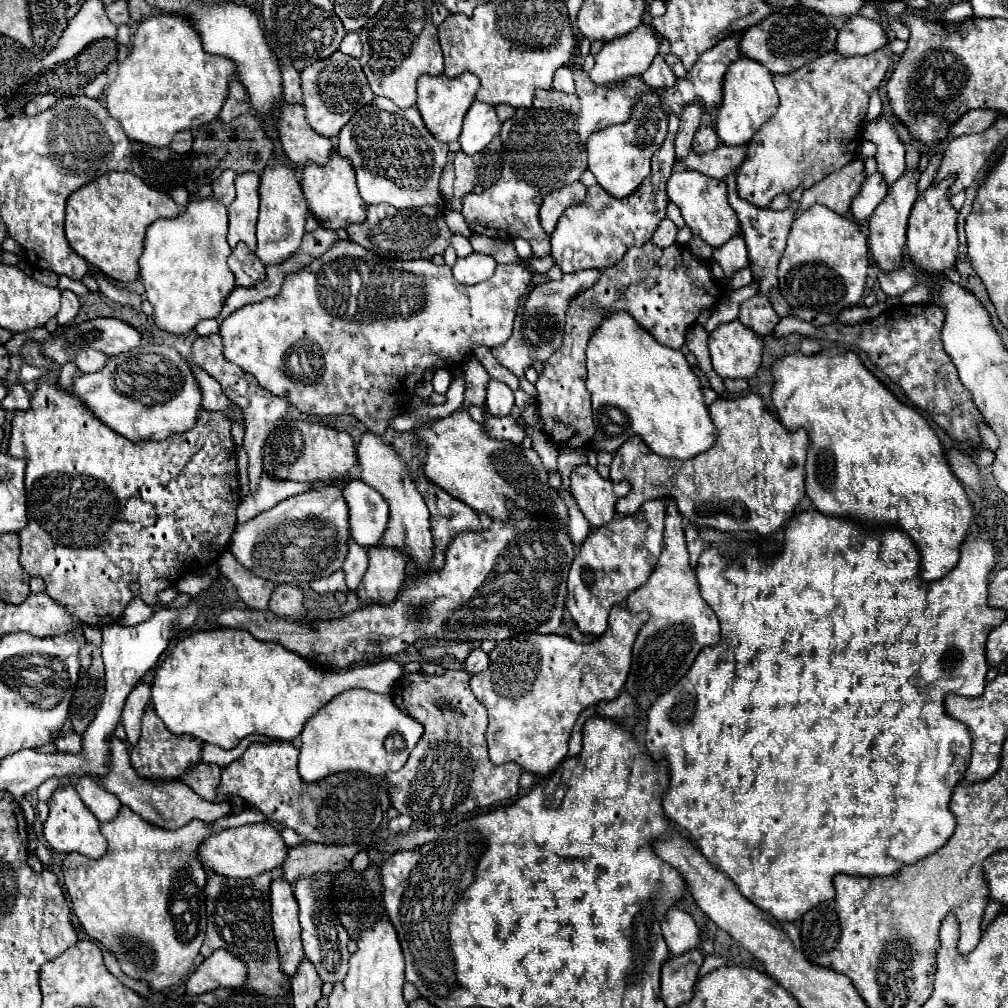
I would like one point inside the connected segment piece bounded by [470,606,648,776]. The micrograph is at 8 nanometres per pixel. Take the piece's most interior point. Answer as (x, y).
(532, 712)

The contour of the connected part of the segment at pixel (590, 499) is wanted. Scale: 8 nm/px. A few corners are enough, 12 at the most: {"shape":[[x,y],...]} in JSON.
{"shape":[[584,464],[572,470],[570,490],[590,526],[616,516],[630,492]]}

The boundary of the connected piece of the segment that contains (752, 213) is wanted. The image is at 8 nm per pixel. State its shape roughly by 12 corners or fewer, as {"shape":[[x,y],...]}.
{"shape":[[728,200],[742,224],[752,278],[770,298],[799,203],[782,212]]}

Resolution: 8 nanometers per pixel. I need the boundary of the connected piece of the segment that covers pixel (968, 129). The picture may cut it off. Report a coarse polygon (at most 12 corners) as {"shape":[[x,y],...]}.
{"shape":[[970,110],[952,126],[952,134],[984,132],[1002,112]]}

